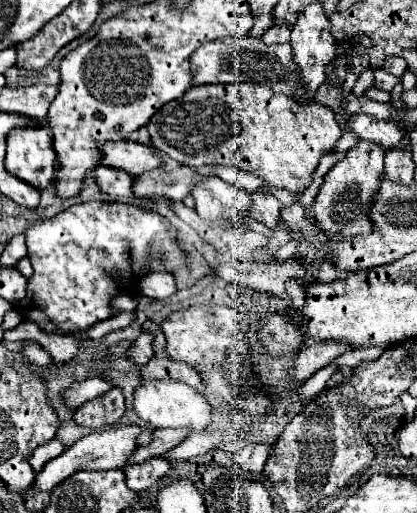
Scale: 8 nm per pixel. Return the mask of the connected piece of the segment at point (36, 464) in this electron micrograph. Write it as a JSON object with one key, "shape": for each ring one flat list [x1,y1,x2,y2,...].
{"shape":[[52,438,50,442,38,446,30,458,30,464,34,470,42,470,46,462,50,462,52,458,56,458,58,454,62,454,66,450,66,446,58,440,58,438]]}

